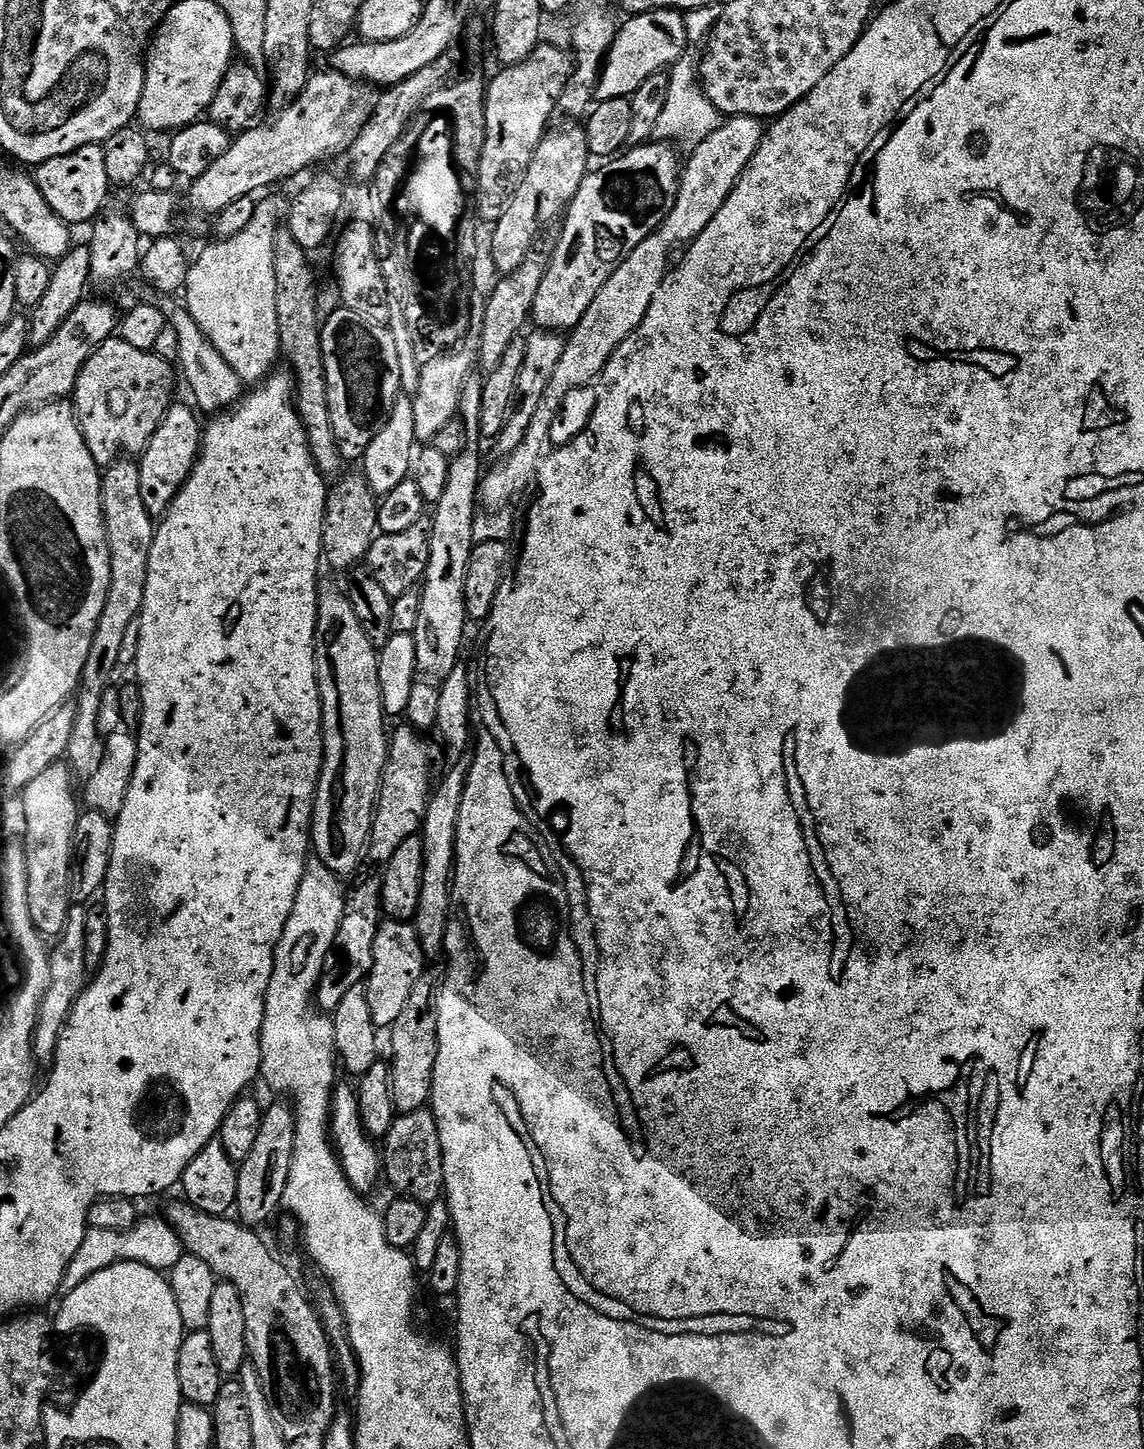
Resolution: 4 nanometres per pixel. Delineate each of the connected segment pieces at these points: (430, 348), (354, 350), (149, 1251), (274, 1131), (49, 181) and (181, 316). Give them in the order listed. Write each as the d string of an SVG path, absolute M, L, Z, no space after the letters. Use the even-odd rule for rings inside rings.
M483 315L452 316L452 324L446 326L446 318L436 316L430 326L411 325L410 344L416 347L416 392L412 396L414 406L414 430L419 443L428 444L435 438L442 427L448 422L457 419L460 410L462 388L474 374L480 358L480 339L482 338ZM428 387L438 391L452 392L452 400L444 396L427 396Z
M340 306L337 312L327 313L320 330L322 358L326 366L326 386L330 398L330 422L334 426L334 438L338 442L338 450L345 462L363 461L366 450L378 434L382 434L382 426L394 414L396 399L402 394L400 383L404 380L404 368L400 365L400 348L396 345L396 336L383 323L362 318L362 314L354 314L354 310Z
M164 1218L160 1220L137 1219L135 1226L127 1228L124 1232L89 1228L82 1246L78 1246L78 1254L74 1254L70 1266L66 1266L66 1274L60 1283L60 1292L67 1294L78 1290L78 1286L82 1286L86 1278L98 1274L98 1270L106 1270L106 1266L114 1266L123 1260L145 1264L156 1272L164 1274L171 1270L178 1262L178 1258L182 1258L185 1254L184 1244Z
M291 1103L272 1104L264 1108L262 1130L250 1149L250 1155L239 1164L238 1198L235 1215L245 1226L260 1226L277 1211L281 1211L286 1190L286 1178L290 1178L290 1162L294 1158L294 1134L296 1114Z
M101 145L82 146L70 154L50 158L35 169L34 179L38 190L42 190L42 198L50 202L50 210L54 210L54 214L58 214L58 218L65 220L69 226L87 225L105 211L104 203L108 200L110 185L106 178L106 161L102 159Z
M164 298L159 301L159 306L164 317L168 319L169 325L174 330L178 330L178 368L182 373L183 383L184 380L188 383L188 388L192 391L193 396L191 399L201 413L227 413L241 399L241 378L238 374L234 374L234 370L222 358L222 354L218 354L218 350L214 350L214 346L202 334L198 322L194 322L194 318L189 314L187 307L180 302L175 304L176 302L175 299Z

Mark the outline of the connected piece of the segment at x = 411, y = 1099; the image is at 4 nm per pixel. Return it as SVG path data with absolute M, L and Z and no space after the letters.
M417 990L410 994L398 1022L390 1029L392 1035L392 1101L397 1113L413 1112L425 1107L432 1098L434 1062L438 1058L438 1022L433 993Z

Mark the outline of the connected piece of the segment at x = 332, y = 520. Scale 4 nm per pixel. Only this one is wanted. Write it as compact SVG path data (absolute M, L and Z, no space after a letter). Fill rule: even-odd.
M341 475L331 485L328 493L328 509L324 515L322 530L323 563L336 572L347 574L359 568L368 559L368 551L378 535L378 497L363 475Z

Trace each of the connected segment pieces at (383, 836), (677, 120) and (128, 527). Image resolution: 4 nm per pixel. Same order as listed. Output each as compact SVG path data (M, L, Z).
M403 726L397 732L391 733L388 741L388 761L384 767L384 773L380 779L380 795L376 798L376 813L372 819L372 829L368 839L368 851L366 853L366 868L376 872L374 876L364 876L356 874L351 877L344 893L344 905L342 906L342 918L338 922L338 934L332 943L332 954L330 963L324 973L320 976L320 981L314 993L314 1004L319 1011L331 1014L338 1010L342 998L350 994L350 990L361 987L367 981L368 975L374 966L374 938L378 938L380 921L384 916L382 906L382 875L384 868L394 858L394 850L406 842L406 838L417 835L421 824L424 823L428 798L432 794L434 787L434 776L432 780L432 748L428 745L429 737L416 731L411 726Z
M699 8L684 16L688 44L682 54L670 70L672 81L670 82L670 98L666 98L666 107L662 109L662 115L658 118L656 136L661 141L671 142L673 145L688 144L695 146L701 144L714 130L718 130L722 123L722 114L706 98L703 88L699 84L700 62L703 56L701 44L707 41L712 27L720 16L720 8Z
M121 458L103 469L100 482L106 538L110 550L110 590L106 594L106 606L102 606L102 618L98 618L98 626L94 630L94 642L90 642L90 658L86 658L80 687L74 698L76 717L74 730L70 733L66 760L71 771L80 778L94 774L94 770L98 770L98 762L104 756L105 737L101 736L98 730L99 710L106 690L113 687L112 675L120 668L126 630L130 630L130 626L139 621L146 594L146 574L150 566L150 550L156 537L157 525L142 502L139 477L139 463L132 458Z

